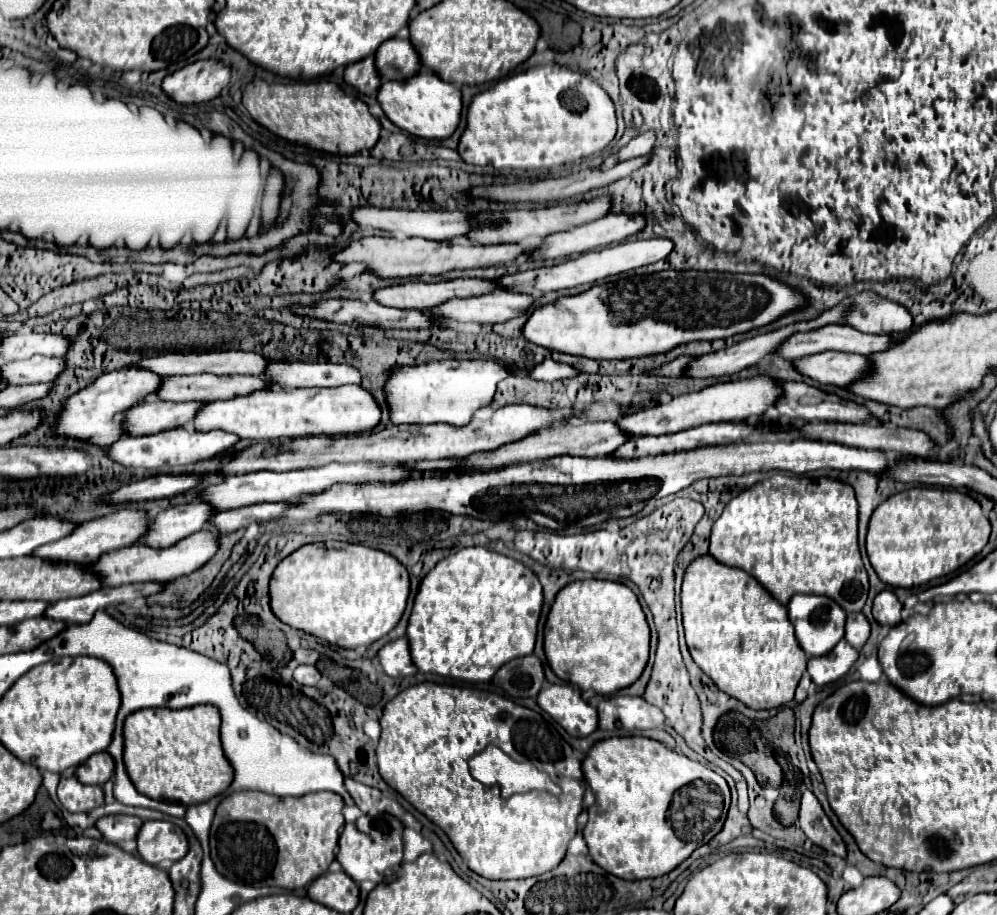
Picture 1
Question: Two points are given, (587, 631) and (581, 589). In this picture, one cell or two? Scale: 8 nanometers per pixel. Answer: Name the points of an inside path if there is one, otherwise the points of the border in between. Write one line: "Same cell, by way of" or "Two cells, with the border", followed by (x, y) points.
Same cell, by way of (582, 609)

